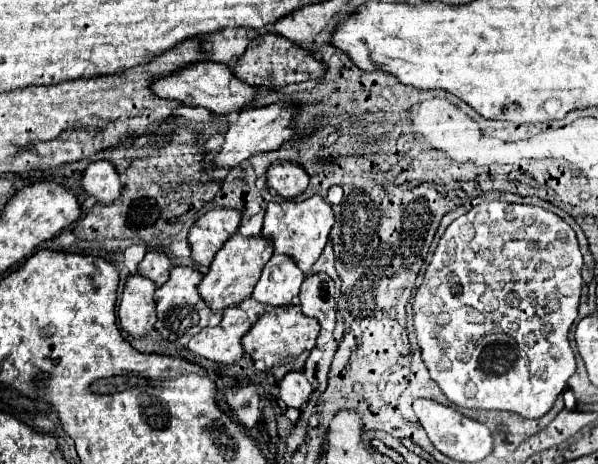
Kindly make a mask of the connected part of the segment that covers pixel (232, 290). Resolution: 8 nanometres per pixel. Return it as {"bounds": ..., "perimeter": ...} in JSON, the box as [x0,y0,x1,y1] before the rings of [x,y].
{"bounds":[198,233,274,313],"perimeter":[[[240,233],[232,235],[224,247],[216,253],[214,261],[210,263],[210,271],[204,275],[198,291],[200,291],[200,297],[208,303],[208,307],[214,311],[214,313],[220,313],[224,311],[226,307],[234,307],[238,305],[240,301],[248,299],[254,291],[254,285],[258,283],[260,279],[260,273],[262,273],[262,267],[266,265],[266,261],[272,257],[272,247],[274,243],[270,243],[270,239],[266,239],[264,235],[256,235],[256,237],[244,237]]]}

